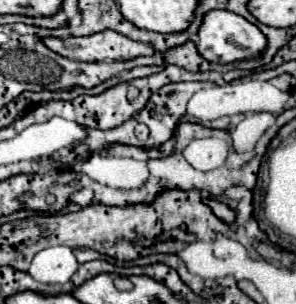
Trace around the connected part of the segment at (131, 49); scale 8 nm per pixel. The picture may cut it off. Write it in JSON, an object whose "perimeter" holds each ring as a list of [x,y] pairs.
{"perimeter":[[[102,30],[90,36],[70,36],[66,40],[46,36],[42,42],[56,54],[82,60],[82,62],[104,62],[104,60],[130,60],[136,56],[150,56],[154,48],[150,44],[142,44],[130,40],[114,30]]]}

